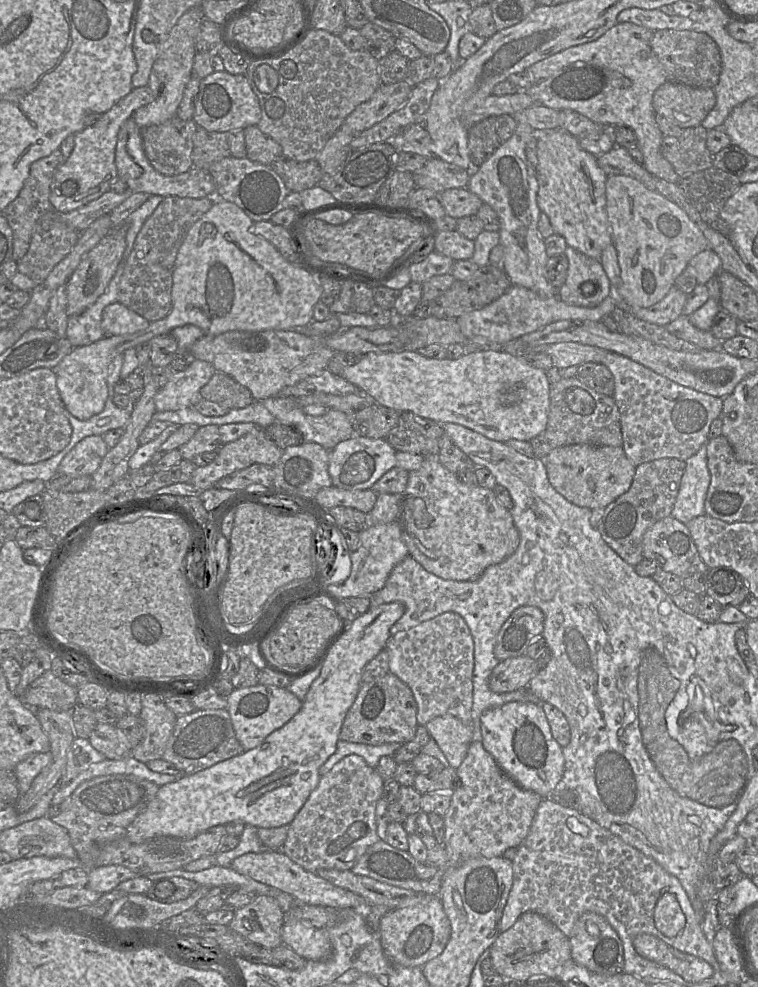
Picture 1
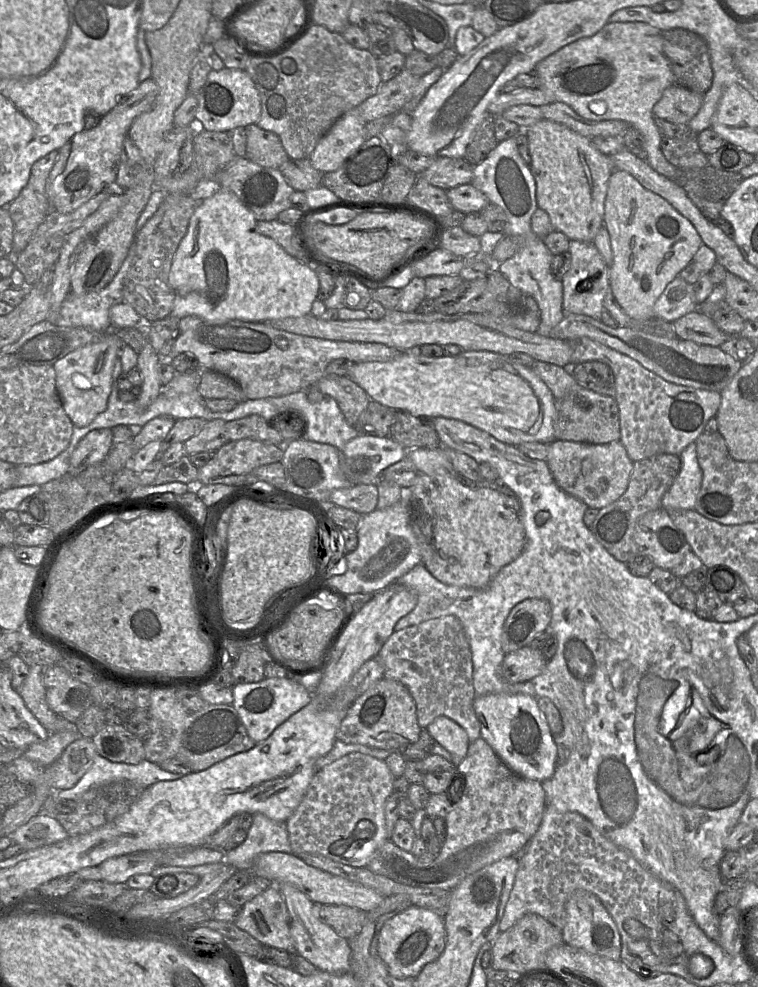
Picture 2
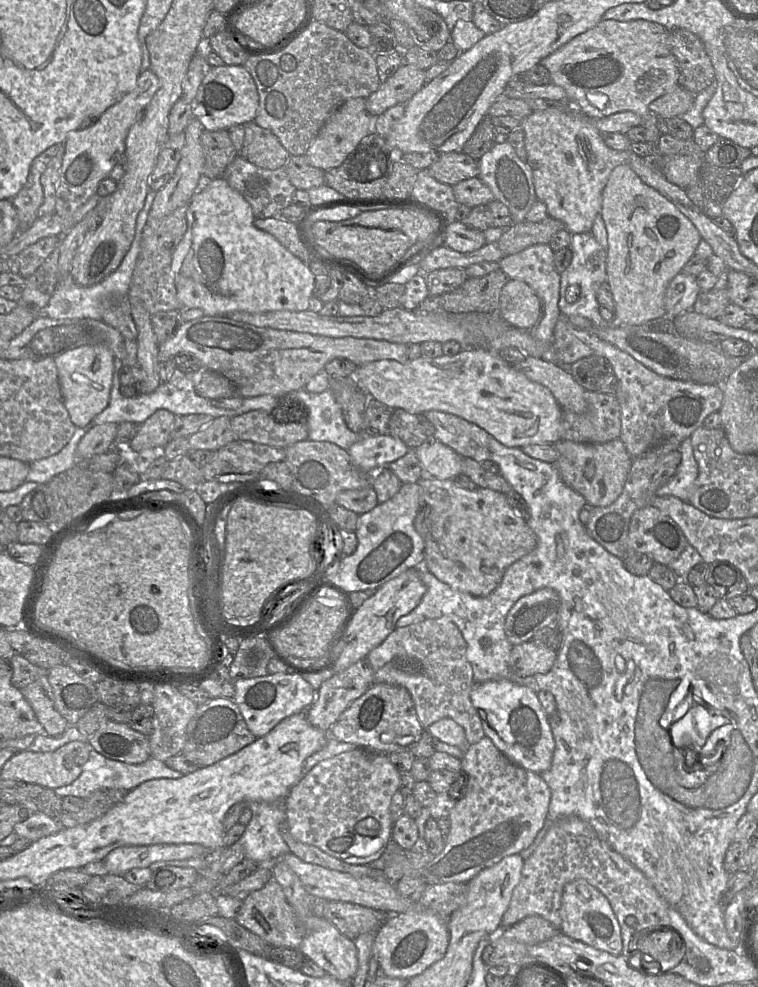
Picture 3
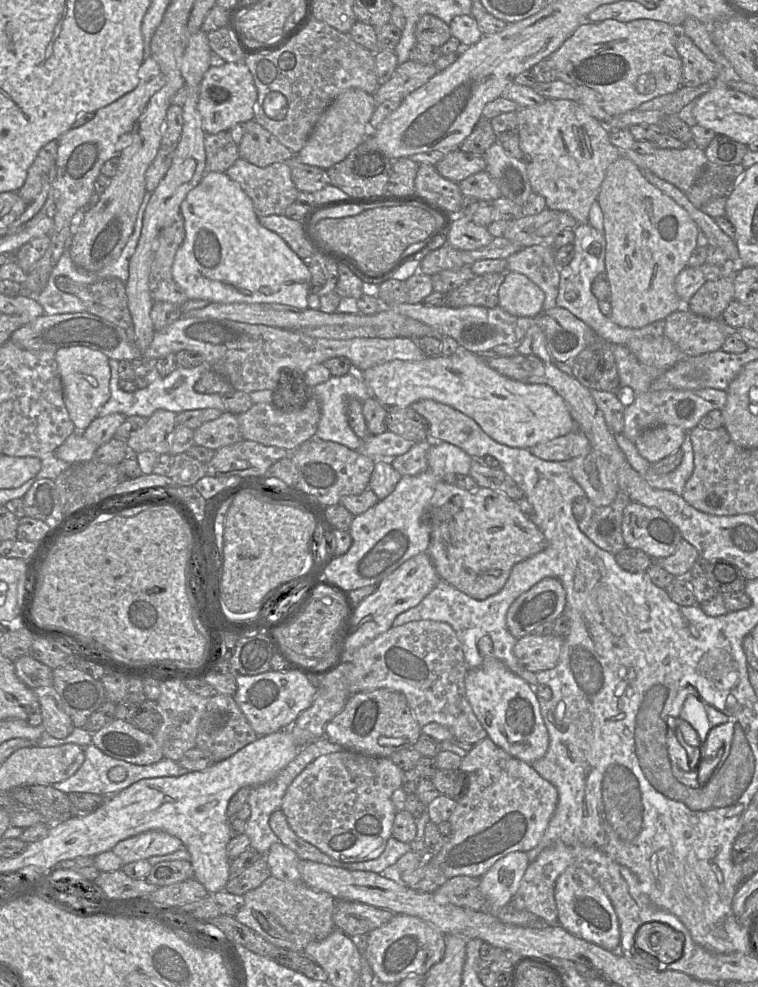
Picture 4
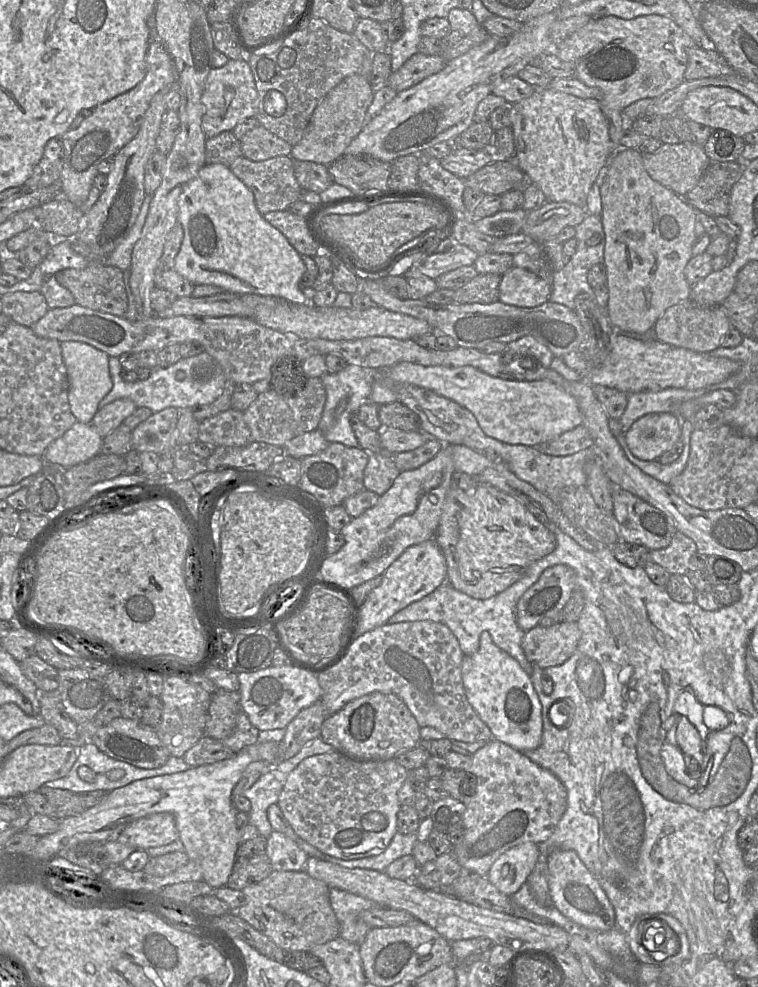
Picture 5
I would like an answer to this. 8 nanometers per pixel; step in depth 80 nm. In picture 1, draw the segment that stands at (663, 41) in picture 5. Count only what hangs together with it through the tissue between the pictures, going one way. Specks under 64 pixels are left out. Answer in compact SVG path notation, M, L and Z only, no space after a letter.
M628 22L617 23L595 41L567 48L533 64L528 68L531 73L531 85L525 91L535 104L556 110L570 109L603 126L631 128L643 154L645 169L668 182L678 183L679 175L662 155L663 134L654 118L653 95L656 89L667 81L667 76L651 49L652 35L653 31L645 27Z

